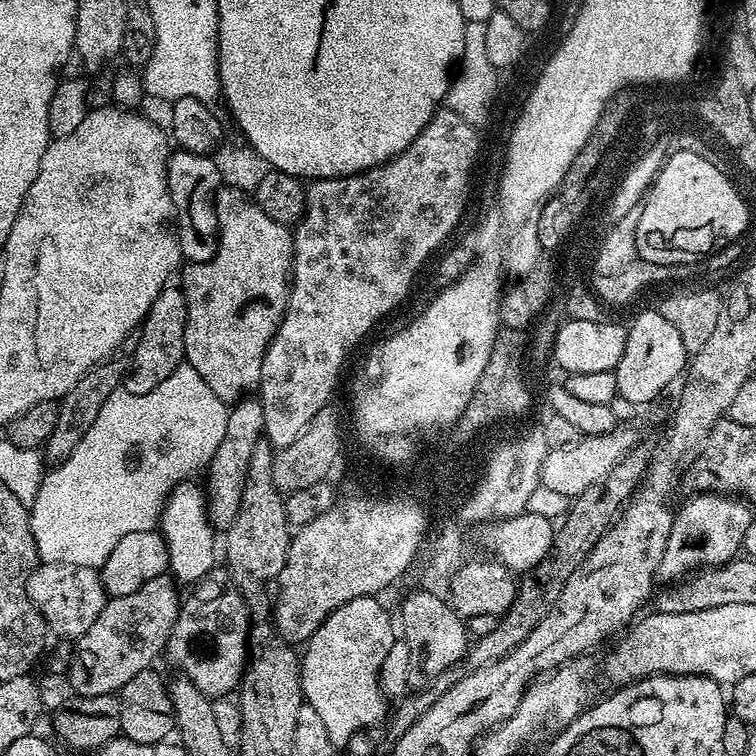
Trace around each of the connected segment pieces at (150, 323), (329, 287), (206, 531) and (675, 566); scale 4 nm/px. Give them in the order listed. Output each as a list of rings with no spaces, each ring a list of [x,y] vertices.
[[[165,286],[158,298],[154,298],[154,306],[150,306],[144,323],[138,329],[136,349],[132,352],[132,372],[125,371],[122,376],[122,386],[130,394],[150,394],[158,382],[166,382],[176,367],[185,363],[186,298],[183,287],[172,287]]]
[[[438,110],[430,118],[430,122],[402,150],[394,159],[371,168],[365,172],[359,172],[353,176],[339,176],[338,178],[326,178],[325,180],[314,180],[307,185],[304,193],[304,216],[294,226],[292,232],[292,274],[290,287],[288,289],[288,305],[284,316],[280,319],[278,330],[274,338],[268,343],[266,354],[262,358],[262,374],[258,385],[258,399],[264,411],[263,435],[271,442],[273,449],[279,450],[290,446],[304,433],[306,426],[318,414],[318,410],[329,407],[332,391],[336,388],[336,379],[344,368],[344,359],[352,352],[352,347],[379,322],[383,316],[388,316],[404,299],[409,299],[422,269],[428,261],[433,259],[436,247],[451,234],[464,212],[464,199],[468,196],[468,179],[472,176],[472,167],[476,164],[476,155],[480,152],[480,140],[476,137],[477,129],[466,118],[458,118],[458,114],[447,110]]]
[[[196,482],[179,484],[168,495],[160,512],[158,531],[168,546],[168,572],[181,585],[202,579],[211,570],[216,556],[218,560],[218,536],[216,540],[217,533],[208,517],[208,497],[205,489],[201,485],[199,488]]]
[[[705,492],[691,497],[689,504],[679,505],[672,517],[670,536],[659,569],[659,579],[676,582],[702,568],[714,568],[718,564],[729,564],[741,555],[746,530],[754,519],[754,512],[743,499],[732,494]]]

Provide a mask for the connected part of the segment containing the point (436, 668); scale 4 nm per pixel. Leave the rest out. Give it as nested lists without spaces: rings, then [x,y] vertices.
[[[417,590],[409,591],[407,595],[400,604],[400,624],[404,627],[402,638],[410,646],[413,673],[424,671],[428,678],[435,678],[447,668],[456,668],[470,647],[465,621],[447,599]]]

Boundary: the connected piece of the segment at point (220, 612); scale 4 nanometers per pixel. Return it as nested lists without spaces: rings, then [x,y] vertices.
[[[224,592],[213,600],[181,603],[180,613],[168,635],[166,657],[185,680],[213,698],[235,689],[250,659],[250,617],[240,593]]]

